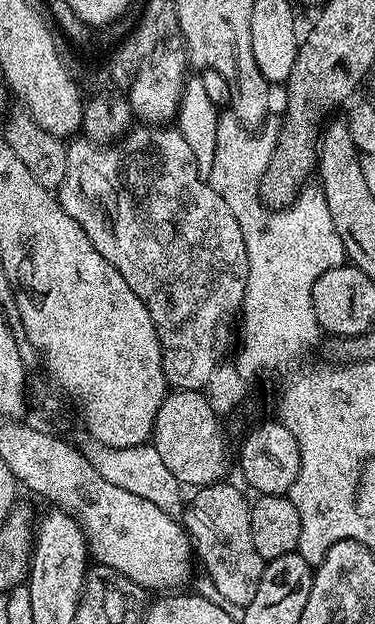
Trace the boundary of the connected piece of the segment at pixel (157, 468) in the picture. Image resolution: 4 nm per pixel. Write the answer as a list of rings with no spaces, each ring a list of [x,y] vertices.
[[[86,437],[84,441],[85,443],[80,443],[79,449],[87,461],[93,465],[95,472],[99,472],[99,476],[103,476],[103,480],[111,480],[111,484],[115,484],[119,488],[127,488],[127,492],[135,492],[135,496],[143,496],[143,500],[151,500],[151,504],[155,504],[155,508],[168,514],[176,515],[182,509],[183,487],[175,476],[171,476],[167,464],[163,464],[159,452],[155,452],[155,448],[151,444],[135,448],[111,448],[91,437]]]

